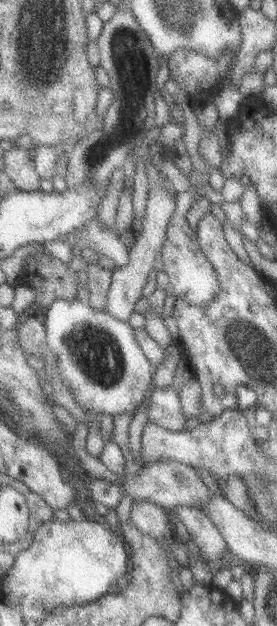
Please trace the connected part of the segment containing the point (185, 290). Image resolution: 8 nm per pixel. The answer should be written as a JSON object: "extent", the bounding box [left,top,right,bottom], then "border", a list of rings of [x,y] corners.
{"extent":[160,185,218,305],"border":[[[191,185],[187,191],[175,193],[175,207],[172,218],[167,224],[165,239],[160,250],[162,260],[162,272],[168,276],[168,287],[172,289],[174,297],[181,297],[188,305],[204,305],[215,297],[217,293],[218,279],[210,267],[210,263],[204,259],[198,245],[196,244],[195,230],[188,228],[184,215],[188,207],[202,195],[200,187]]]}

